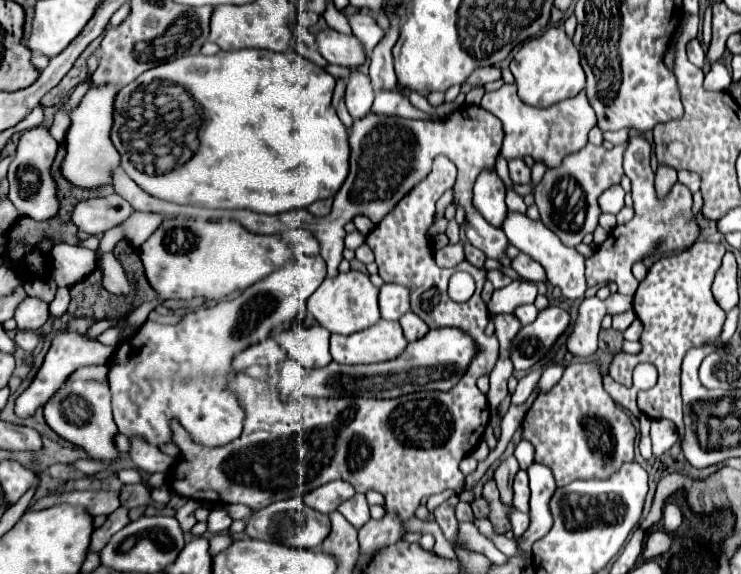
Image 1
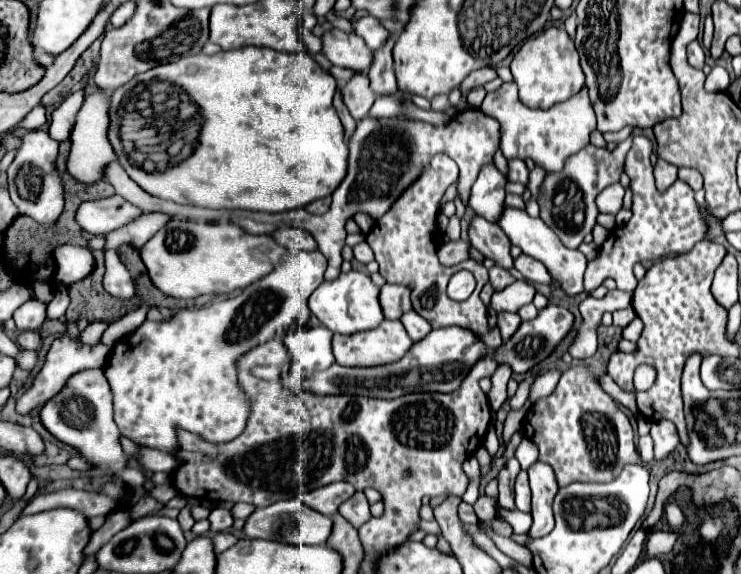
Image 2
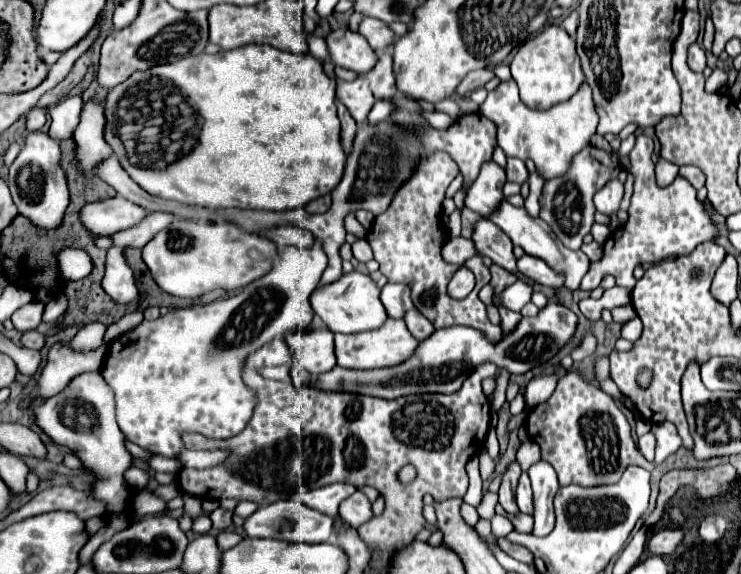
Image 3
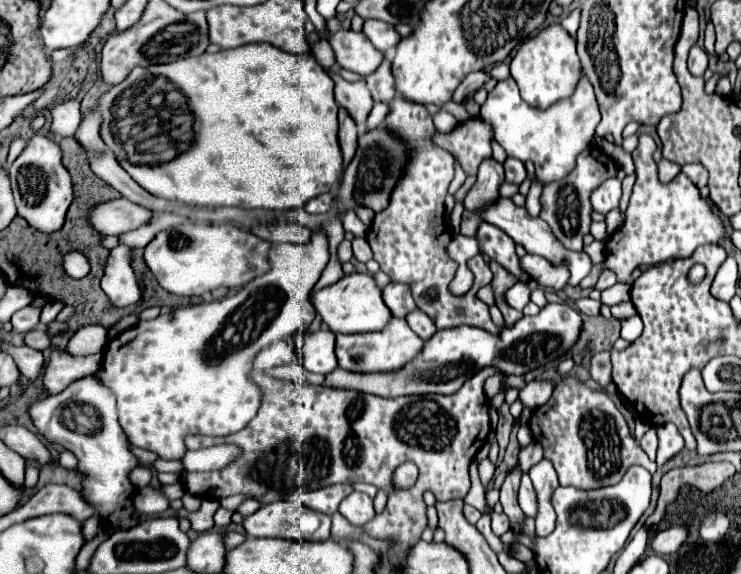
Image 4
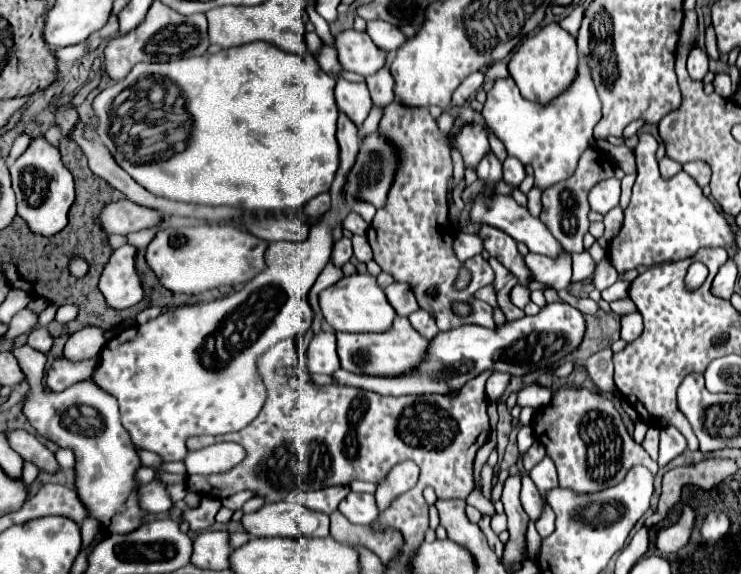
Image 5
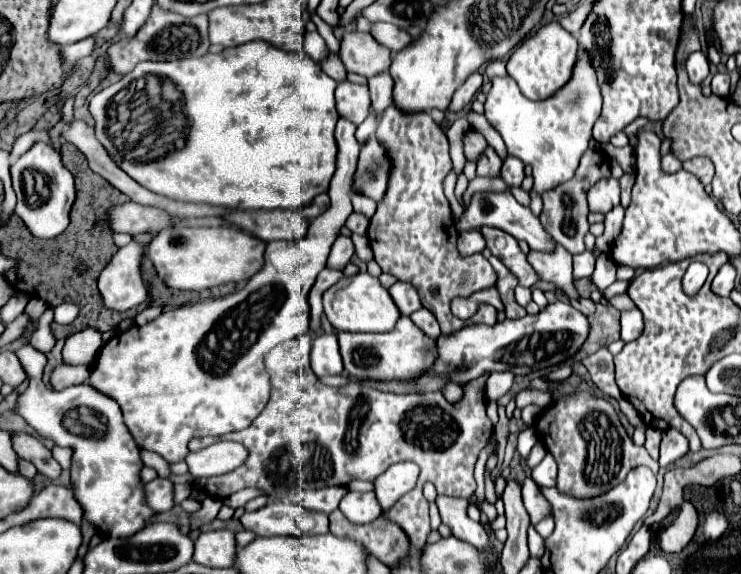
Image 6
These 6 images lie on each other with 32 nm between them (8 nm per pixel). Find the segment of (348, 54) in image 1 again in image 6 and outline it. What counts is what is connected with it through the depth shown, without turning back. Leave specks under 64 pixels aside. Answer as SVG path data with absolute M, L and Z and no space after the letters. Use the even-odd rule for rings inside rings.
M346 32L342 40L342 62L348 72L372 78L386 72L392 64L392 54L386 46L364 32Z

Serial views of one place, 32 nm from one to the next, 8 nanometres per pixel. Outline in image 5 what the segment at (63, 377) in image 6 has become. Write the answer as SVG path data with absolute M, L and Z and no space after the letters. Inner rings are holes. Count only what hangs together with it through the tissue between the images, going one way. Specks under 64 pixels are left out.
M66 358L56 360L48 372L48 380L46 380L48 388L54 392L60 392L60 390L64 390L76 382L90 380L90 376L96 368L96 360L98 358L92 358L86 362L70 362Z

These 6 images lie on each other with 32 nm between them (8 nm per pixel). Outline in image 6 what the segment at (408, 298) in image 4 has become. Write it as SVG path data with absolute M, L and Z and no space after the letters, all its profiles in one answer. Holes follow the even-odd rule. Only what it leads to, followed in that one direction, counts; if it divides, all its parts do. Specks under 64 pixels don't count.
M396 282L394 286L388 288L388 292L392 292L392 298L396 298L396 304L398 304L402 316L410 316L412 312L416 312L422 306L420 296L410 282Z

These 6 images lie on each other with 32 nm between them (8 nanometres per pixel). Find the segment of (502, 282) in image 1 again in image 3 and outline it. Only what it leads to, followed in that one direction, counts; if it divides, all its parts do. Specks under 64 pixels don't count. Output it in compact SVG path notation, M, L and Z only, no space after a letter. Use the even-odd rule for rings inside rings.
M492 264L489 269L490 272L492 272L490 286L494 288L494 292L496 292L496 294L502 294L508 286L512 286L512 284L518 280L514 274L510 274L508 270L504 270L504 268L502 268L502 266L498 266L498 264Z

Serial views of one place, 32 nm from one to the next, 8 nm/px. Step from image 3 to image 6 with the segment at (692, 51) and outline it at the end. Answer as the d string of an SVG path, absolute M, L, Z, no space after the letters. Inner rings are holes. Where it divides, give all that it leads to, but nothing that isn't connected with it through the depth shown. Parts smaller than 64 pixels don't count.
M694 52L688 60L686 60L686 72L690 76L690 82L700 86L704 82L704 78L710 74L710 62L702 52Z

